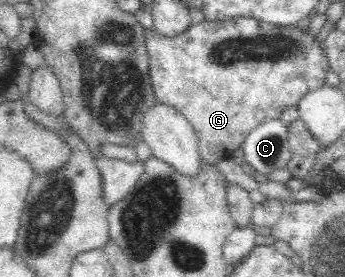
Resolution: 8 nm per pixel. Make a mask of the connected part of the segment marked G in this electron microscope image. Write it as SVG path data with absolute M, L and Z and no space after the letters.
M235 18L222 22L205 21L201 23L192 23L191 27L177 37L167 37L157 33L154 29L146 30L146 48L150 56L150 80L154 89L157 104L169 106L173 110L177 110L187 121L193 126L198 137L199 151L201 158L207 164L212 164L216 160L223 160L225 155L233 153L239 149L239 145L245 141L247 133L254 127L261 125L271 119L280 117L281 111L286 106L296 106L297 101L303 97L305 91L311 91L313 87L319 87L321 83L325 83L325 74L329 69L328 59L324 54L319 42L314 36L309 34L309 30L304 25L277 27L268 23L260 22L255 18Z

